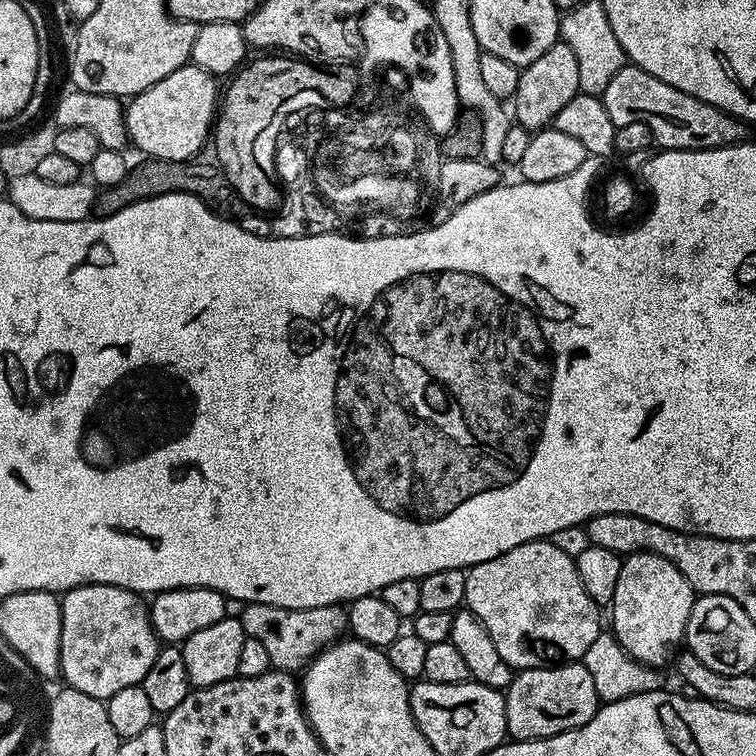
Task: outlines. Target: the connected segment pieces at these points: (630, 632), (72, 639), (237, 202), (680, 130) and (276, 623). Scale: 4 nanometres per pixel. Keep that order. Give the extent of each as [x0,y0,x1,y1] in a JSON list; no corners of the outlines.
[[610,552,697,666],[60,584,162,702],[94,159,246,218],[603,66,745,148],[238,603,347,671]]

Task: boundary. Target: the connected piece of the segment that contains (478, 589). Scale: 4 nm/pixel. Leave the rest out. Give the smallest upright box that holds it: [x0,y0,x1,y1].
[464,539,601,670]

